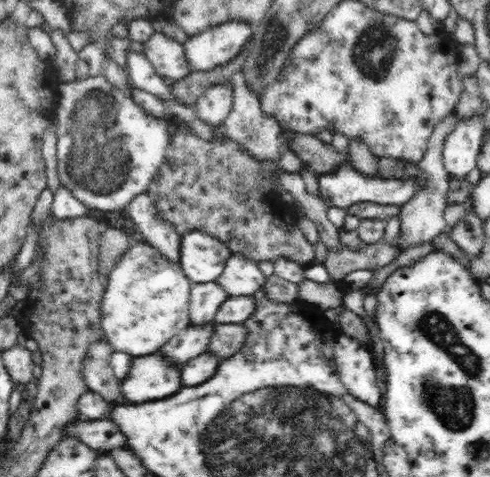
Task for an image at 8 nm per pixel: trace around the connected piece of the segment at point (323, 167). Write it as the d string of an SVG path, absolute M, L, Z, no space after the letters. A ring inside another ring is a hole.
M296 134L291 144L291 150L316 175L332 172L342 165L353 168L347 152L341 153L330 143L320 141L315 135Z

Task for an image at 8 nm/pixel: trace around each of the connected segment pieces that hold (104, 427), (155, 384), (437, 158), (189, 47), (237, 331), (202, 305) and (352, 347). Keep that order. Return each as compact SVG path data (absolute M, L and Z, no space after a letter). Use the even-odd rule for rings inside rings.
M109 417L88 421L79 419L65 428L67 436L77 436L79 440L100 452L108 452L117 448L128 449L126 436L120 436L117 424Z
M161 351L131 358L129 372L120 380L122 400L142 404L172 396L184 387L181 368Z
M452 112L447 115L438 125L429 141L429 146L426 149L424 158L419 162L419 167L425 172L425 177L428 178L428 186L424 190L417 192L415 196L408 202L401 205L401 213L399 218L401 219L400 234L396 241L396 248L405 250L414 246L430 243L435 236L438 236L440 232L448 232L448 224L444 220L442 212L444 208L448 206L446 201L446 192L448 192L448 185L451 176L448 171L444 169L444 163L442 162L443 144L445 138L458 126L460 119Z
M229 18L189 37L183 46L191 72L212 71L219 65L230 63L249 44L253 29L250 22Z
M220 324L216 325L216 334L212 336L207 351L226 359L231 357L239 348L243 347L247 336L246 326L240 324Z
M217 281L192 283L190 291L189 317L191 324L206 324L215 320L218 309L229 294Z
M345 334L336 336L334 360L339 380L354 398L366 404L381 408L384 394L376 385L376 370L370 351L365 344Z

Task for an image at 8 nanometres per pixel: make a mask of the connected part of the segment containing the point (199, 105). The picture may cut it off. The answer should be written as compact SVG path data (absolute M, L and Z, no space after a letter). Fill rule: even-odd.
M231 81L215 83L198 97L194 109L199 119L218 128L226 120L232 110L234 98L234 84Z

